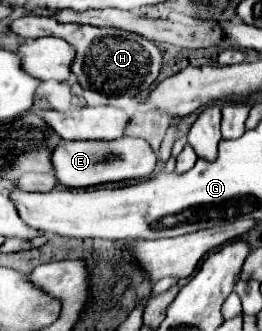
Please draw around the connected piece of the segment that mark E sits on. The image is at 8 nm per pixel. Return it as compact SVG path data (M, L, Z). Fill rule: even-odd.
M119 137L113 141L61 141L51 153L51 165L57 183L71 189L149 177L155 169L155 163L157 155L147 141L133 137Z

